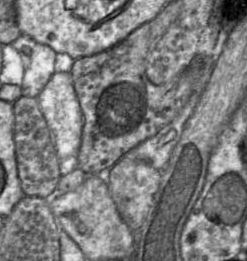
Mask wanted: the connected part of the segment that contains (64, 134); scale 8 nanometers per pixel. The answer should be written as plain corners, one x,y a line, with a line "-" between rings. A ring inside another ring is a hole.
55,72
36,99
47,126
53,135
59,161
78,153
82,137
83,114
71,75
67,72

